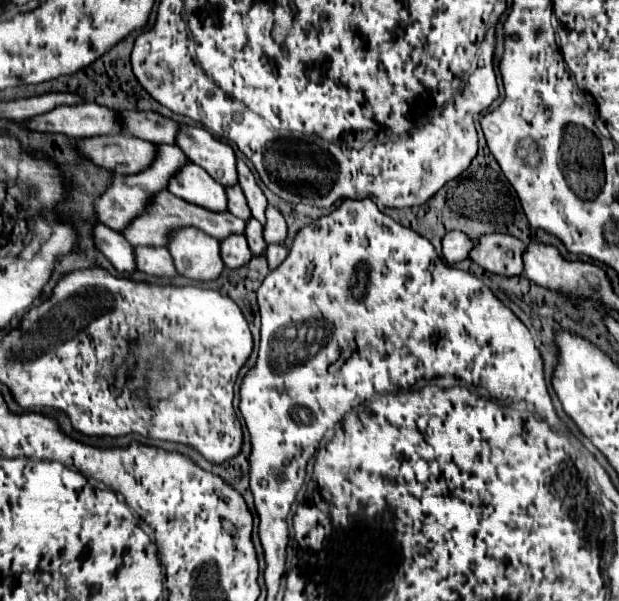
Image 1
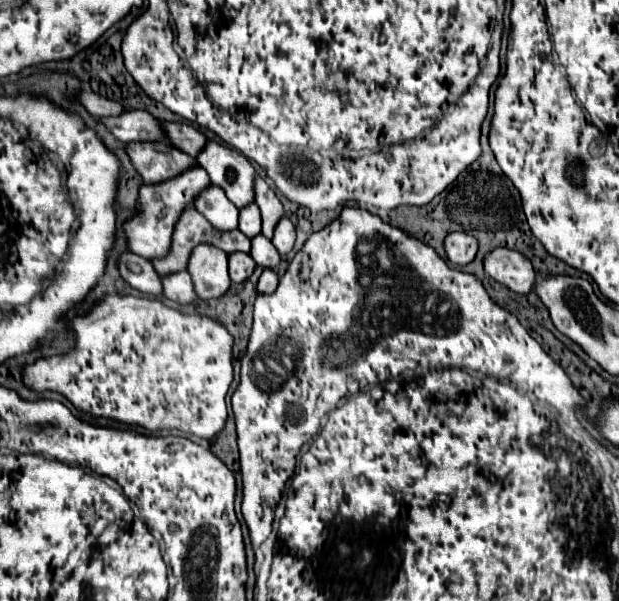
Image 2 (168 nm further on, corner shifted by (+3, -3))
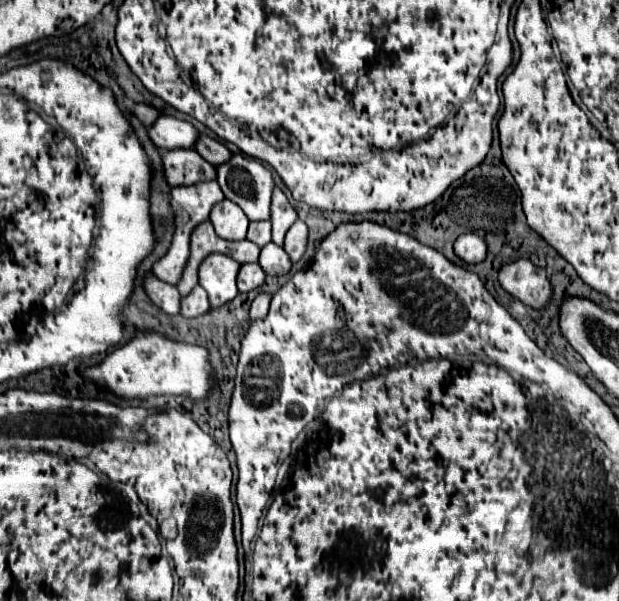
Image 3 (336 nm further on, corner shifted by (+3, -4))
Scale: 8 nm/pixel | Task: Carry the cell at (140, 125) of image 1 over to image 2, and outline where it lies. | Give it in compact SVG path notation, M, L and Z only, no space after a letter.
M163 123L163 129L167 131L167 137L175 147L193 157L197 157L199 151L203 151L203 147L207 145L207 137L189 123Z

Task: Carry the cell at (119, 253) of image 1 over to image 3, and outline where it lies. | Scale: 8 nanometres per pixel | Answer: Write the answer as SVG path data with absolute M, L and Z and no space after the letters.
M147 272L143 278L143 286L147 296L151 298L153 304L157 304L163 312L167 314L179 314L179 300L181 294L177 292L175 286L165 284L163 280L159 280L157 276L153 276L153 272Z

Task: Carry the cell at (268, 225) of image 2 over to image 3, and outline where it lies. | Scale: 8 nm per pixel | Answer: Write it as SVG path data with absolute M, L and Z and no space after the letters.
M275 188L273 200L271 200L271 224L273 224L273 242L277 246L283 246L285 232L291 228L295 220L297 220L297 214L289 204L287 196L279 188Z

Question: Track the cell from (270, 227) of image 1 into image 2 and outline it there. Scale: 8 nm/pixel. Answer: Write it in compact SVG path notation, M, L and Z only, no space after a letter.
M283 217L279 221L279 225L275 227L273 245L277 247L277 251L281 255L287 255L293 249L293 245L295 245L295 227L293 227L293 223L287 217Z

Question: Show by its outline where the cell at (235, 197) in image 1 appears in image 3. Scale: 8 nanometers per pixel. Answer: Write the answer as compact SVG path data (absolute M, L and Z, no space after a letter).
M269 220L251 222L249 232L247 232L247 240L255 242L257 246L265 246L267 242L271 242L271 222Z

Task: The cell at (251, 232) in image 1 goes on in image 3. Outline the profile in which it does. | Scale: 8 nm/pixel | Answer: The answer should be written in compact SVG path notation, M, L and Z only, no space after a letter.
M269 242L267 246L261 248L259 264L265 270L265 274L269 274L269 276L281 276L291 270L291 260L289 260L287 252L273 242Z

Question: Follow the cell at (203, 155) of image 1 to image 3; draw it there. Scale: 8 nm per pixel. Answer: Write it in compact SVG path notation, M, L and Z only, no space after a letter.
M233 154L215 170L225 198L239 204L249 220L269 218L273 178L261 162L243 154Z

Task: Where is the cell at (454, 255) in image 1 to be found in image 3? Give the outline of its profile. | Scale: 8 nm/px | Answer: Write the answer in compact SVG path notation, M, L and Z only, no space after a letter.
M469 232L467 234L463 234L463 236L459 236L457 240L455 240L455 254L463 260L463 262L469 262L469 264L477 264L477 262L481 262L481 260L485 260L485 242L483 239L477 234L473 234L473 232Z

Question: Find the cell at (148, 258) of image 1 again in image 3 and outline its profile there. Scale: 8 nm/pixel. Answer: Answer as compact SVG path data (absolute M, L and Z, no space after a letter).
M195 286L191 290L191 294L183 296L181 298L181 314L185 318L195 318L195 316L201 316L203 312L207 312L211 306L209 306L209 300L207 300L207 292L201 288L201 286Z

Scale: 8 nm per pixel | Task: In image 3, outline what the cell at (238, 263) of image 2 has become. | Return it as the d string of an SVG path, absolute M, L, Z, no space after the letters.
M241 264L239 274L237 274L239 292L249 292L257 288L259 284L263 284L263 280L265 280L265 272L259 264Z

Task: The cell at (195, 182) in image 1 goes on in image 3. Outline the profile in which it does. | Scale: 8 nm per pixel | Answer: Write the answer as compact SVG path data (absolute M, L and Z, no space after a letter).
M227 198L215 204L209 220L215 226L215 232L225 240L243 240L247 234L247 226L249 226L247 216L235 202Z

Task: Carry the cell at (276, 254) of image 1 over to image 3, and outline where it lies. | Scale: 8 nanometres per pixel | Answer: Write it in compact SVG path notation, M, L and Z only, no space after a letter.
M267 292L257 294L257 298L255 298L253 304L251 304L251 320L263 318L263 316L267 314L267 310L269 310L269 300L271 300L271 296L269 296Z

